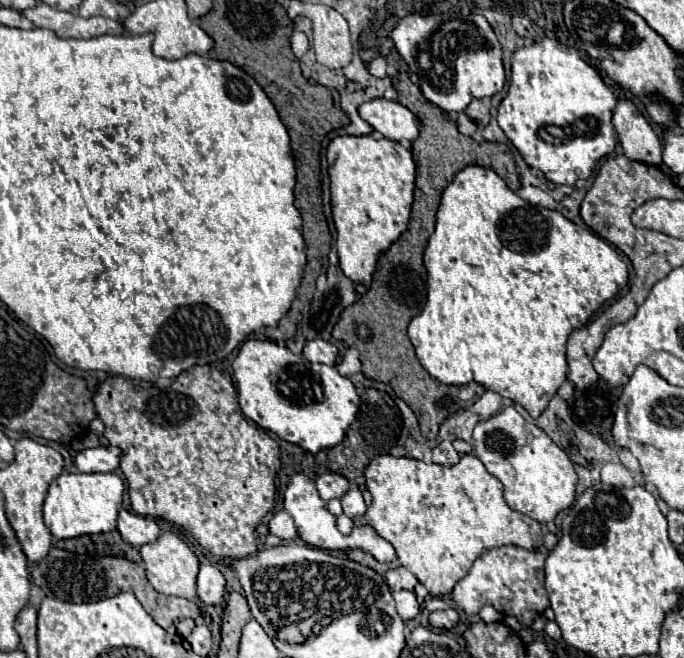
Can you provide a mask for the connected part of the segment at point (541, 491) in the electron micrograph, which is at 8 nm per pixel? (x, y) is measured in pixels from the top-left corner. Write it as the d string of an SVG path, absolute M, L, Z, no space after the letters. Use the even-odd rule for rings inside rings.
M514 406L504 408L496 416L478 422L474 428L474 456L482 460L488 472L492 472L504 484L504 500L512 510L530 516L536 522L550 522L554 516L568 508L576 498L578 476L568 454L558 448L546 432L526 422ZM520 424L520 442L514 426Z

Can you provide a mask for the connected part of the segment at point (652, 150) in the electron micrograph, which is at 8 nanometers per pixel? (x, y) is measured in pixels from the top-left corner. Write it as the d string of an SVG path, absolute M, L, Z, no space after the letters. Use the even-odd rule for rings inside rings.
M620 100L616 104L612 124L618 132L624 154L630 160L638 160L644 164L662 162L662 142L658 134L630 100Z

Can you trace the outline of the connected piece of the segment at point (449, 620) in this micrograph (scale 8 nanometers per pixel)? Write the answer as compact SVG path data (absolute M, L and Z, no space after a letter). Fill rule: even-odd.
M454 608L430 614L430 624L434 628L440 628L440 630L452 630L458 622L460 622L460 616L458 616L458 612Z

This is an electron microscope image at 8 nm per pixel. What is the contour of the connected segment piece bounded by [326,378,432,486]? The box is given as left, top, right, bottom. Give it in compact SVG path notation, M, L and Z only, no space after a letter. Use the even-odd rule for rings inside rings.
M364 378L363 385L368 390L362 396L358 416L350 424L350 428L348 428L344 440L340 442L340 446L336 444L328 450L328 462L326 462L328 470L348 478L348 482L356 484L356 486L364 484L364 468L368 466L368 458L388 454L392 446L400 446L404 456L422 460L424 450L432 448L432 444L428 444L428 440L422 438L414 412L408 408L408 404L396 396L388 384Z

